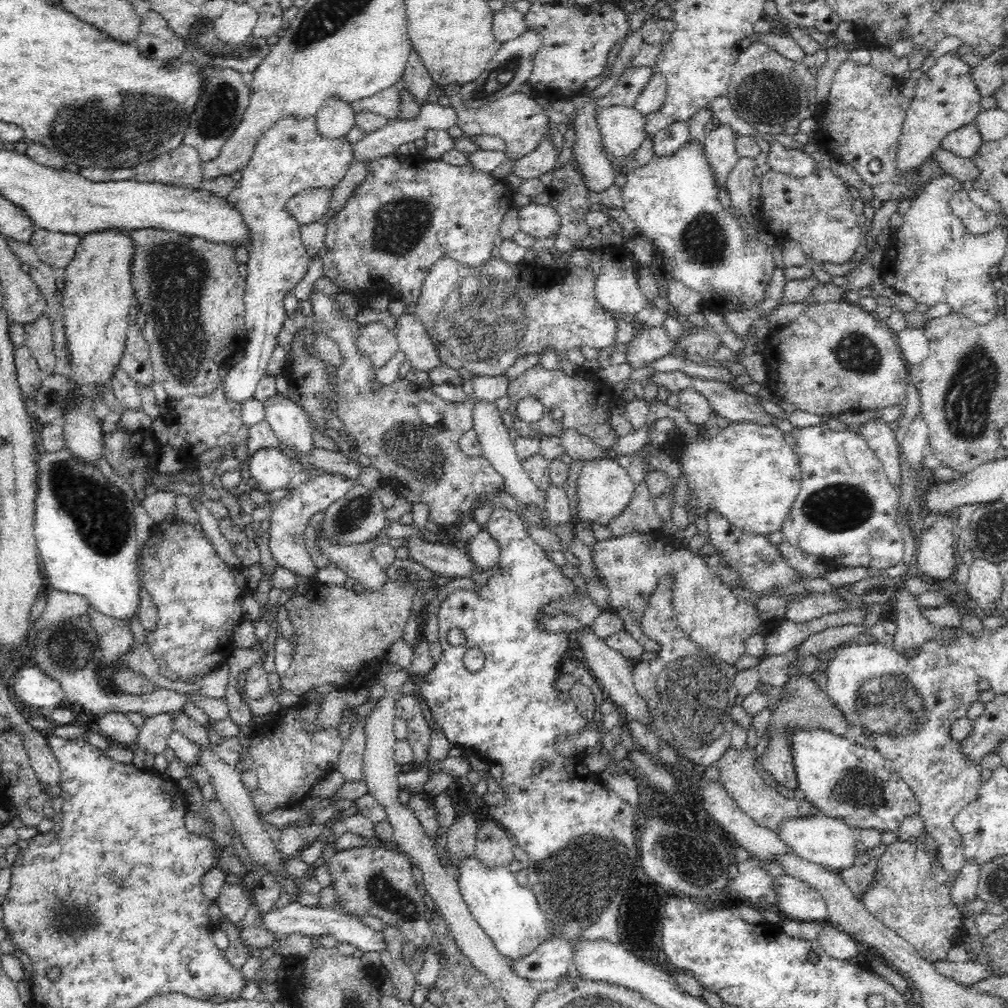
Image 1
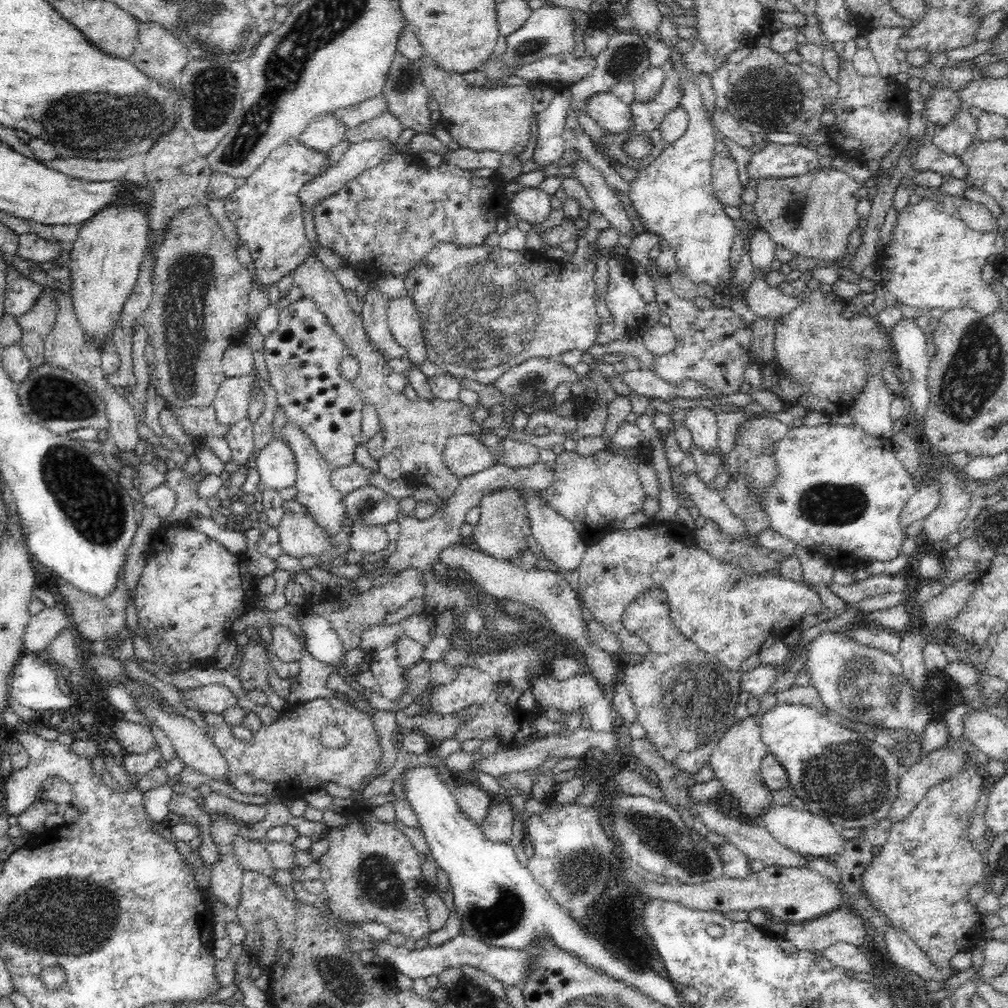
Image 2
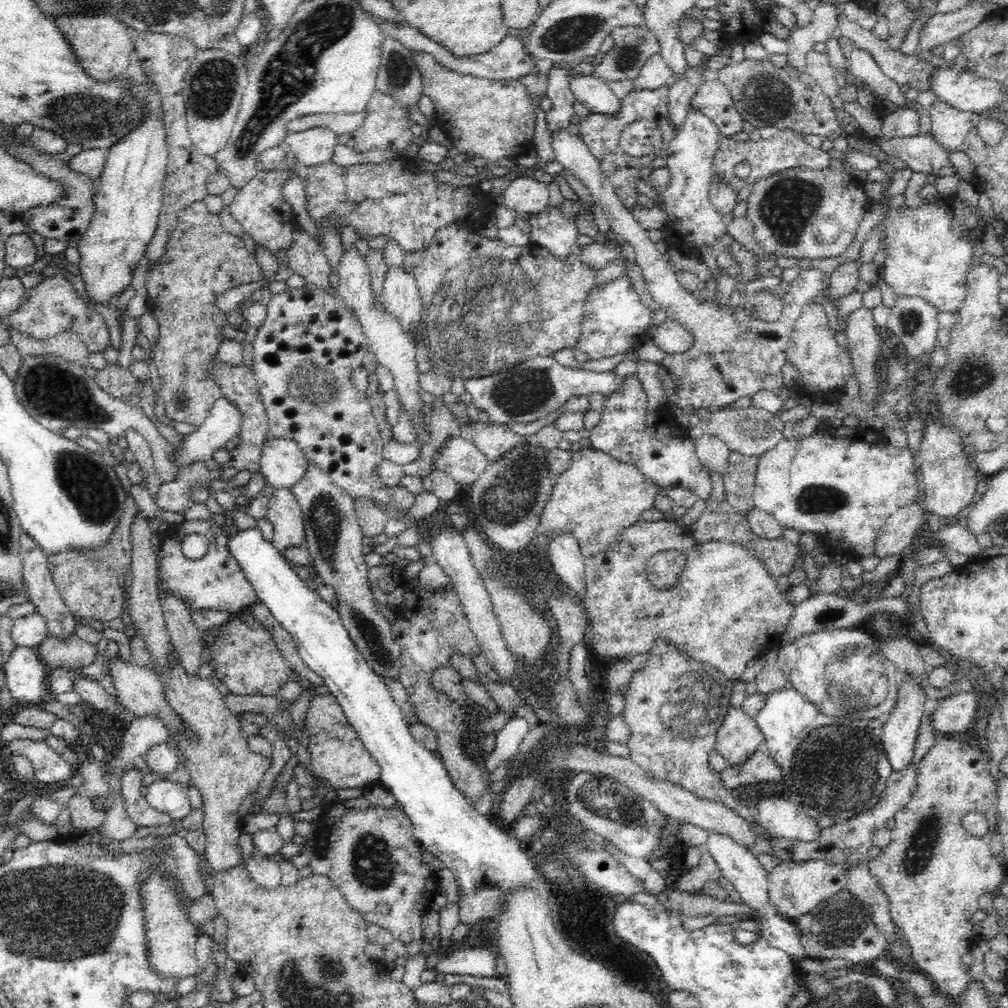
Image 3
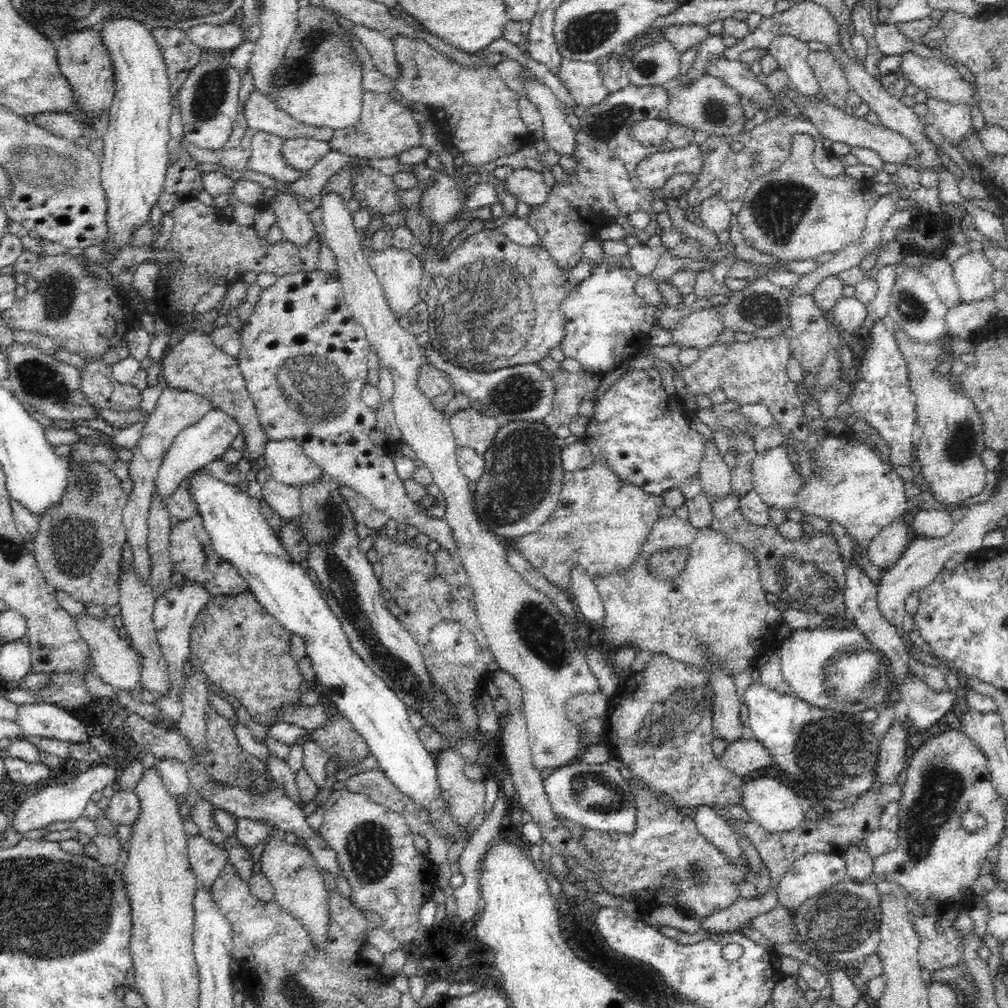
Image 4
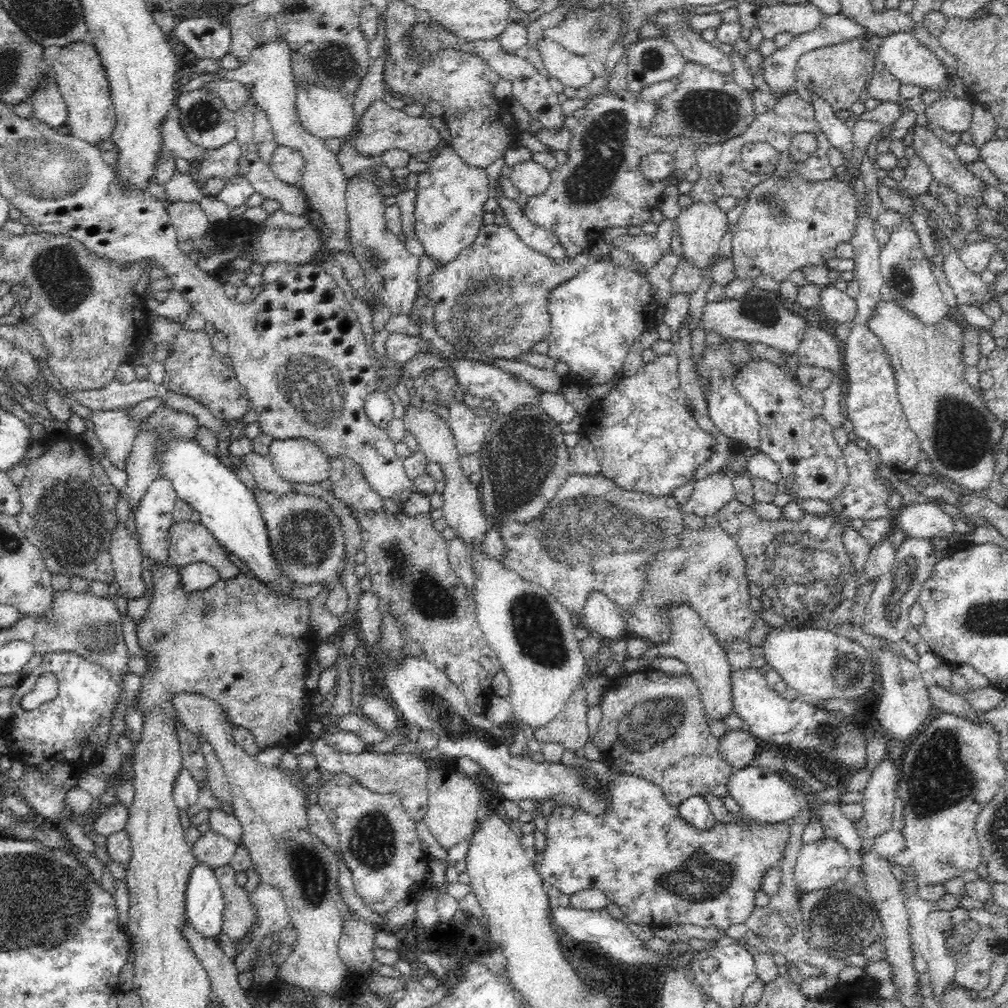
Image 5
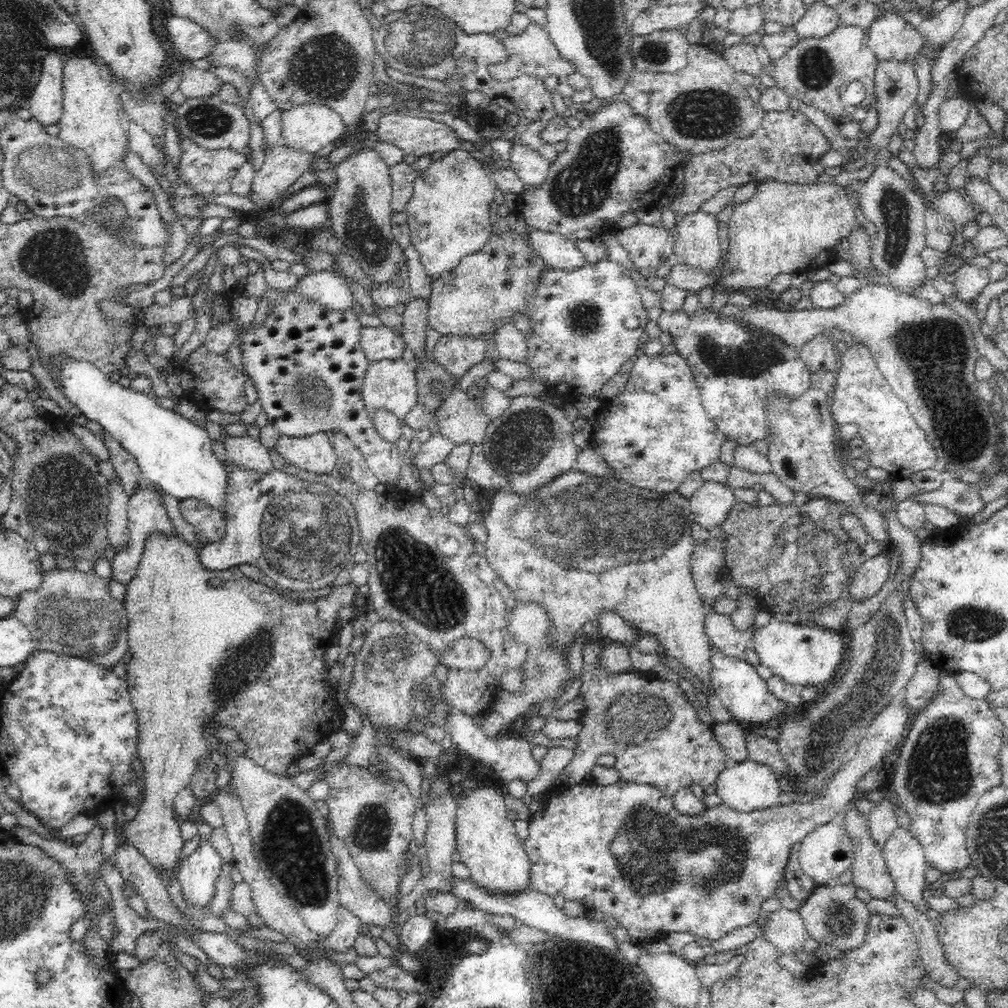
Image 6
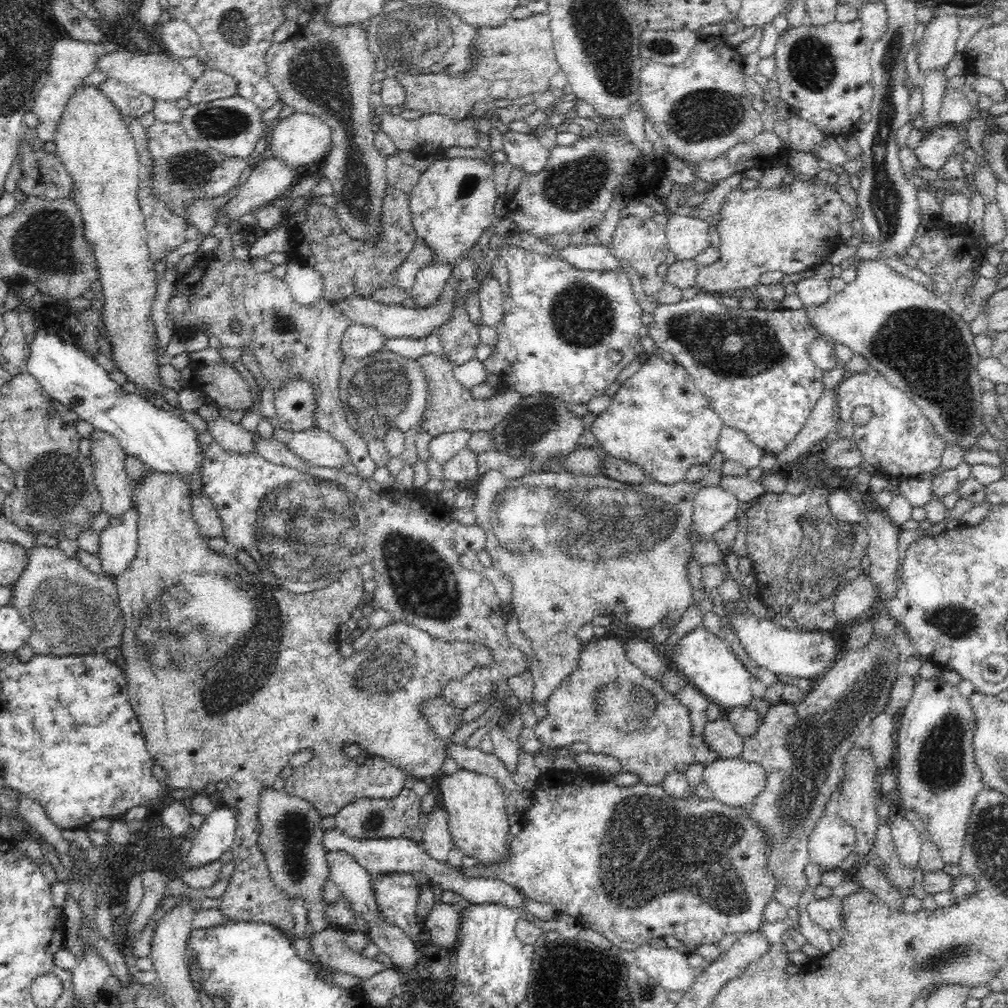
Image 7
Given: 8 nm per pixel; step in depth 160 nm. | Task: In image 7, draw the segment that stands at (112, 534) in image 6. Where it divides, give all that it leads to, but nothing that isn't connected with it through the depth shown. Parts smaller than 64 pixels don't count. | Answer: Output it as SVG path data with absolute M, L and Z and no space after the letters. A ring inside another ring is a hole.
M94 429L89 439L89 459L92 463L95 487L98 488L102 499L101 508L109 518L120 516L132 507L133 487L124 467L127 454L120 441L107 432Z

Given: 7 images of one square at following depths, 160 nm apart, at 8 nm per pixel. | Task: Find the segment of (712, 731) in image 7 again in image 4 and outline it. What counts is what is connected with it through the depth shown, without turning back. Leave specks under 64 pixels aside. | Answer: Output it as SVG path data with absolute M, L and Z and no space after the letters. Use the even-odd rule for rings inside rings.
M752 737L731 742L719 759L722 766L742 778L775 764L769 750Z

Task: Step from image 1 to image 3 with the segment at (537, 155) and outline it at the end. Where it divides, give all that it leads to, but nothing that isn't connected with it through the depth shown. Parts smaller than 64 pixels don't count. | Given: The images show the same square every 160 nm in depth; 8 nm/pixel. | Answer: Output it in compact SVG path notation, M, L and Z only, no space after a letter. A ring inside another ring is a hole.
M551 67L547 74L547 96L552 101L553 107L546 112L546 119L552 137L552 134L556 134L558 130L566 130L571 124L571 117L575 115L574 103L576 100L569 84L571 68Z

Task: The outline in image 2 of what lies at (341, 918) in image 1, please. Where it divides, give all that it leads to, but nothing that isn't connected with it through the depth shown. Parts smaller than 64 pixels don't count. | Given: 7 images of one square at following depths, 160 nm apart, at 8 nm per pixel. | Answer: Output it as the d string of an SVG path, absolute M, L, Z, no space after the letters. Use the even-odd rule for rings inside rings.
M459 933L455 937L445 941L440 946L427 946L423 949L407 949L402 946L394 946L387 940L376 940L375 945L369 944L367 948L372 949L381 958L386 958L398 972L406 974L412 979L426 978L427 976L438 976L444 968L460 968L460 966L474 966L478 970L488 972L496 980L500 980L505 986L516 985L524 982L531 965L533 956L526 951L516 951L514 949L505 949L502 947L493 947L482 942L480 939Z

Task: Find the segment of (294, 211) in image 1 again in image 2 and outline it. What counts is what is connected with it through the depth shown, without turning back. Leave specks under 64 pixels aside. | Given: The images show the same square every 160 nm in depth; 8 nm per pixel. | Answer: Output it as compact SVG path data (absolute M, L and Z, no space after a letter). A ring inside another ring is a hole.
M366 140L364 142L351 144L336 165L328 168L324 174L316 177L312 182L309 182L301 189L299 200L301 201L302 214L304 217L305 233L308 240L310 240L310 244L314 244L314 242L316 242L316 244L319 243L318 234L316 234L313 223L312 207L316 204L322 204L324 198L334 196L334 194L342 188L343 184L354 180L354 177L358 176L362 171L377 165L386 153L391 152L391 146L393 144L394 142L391 140Z

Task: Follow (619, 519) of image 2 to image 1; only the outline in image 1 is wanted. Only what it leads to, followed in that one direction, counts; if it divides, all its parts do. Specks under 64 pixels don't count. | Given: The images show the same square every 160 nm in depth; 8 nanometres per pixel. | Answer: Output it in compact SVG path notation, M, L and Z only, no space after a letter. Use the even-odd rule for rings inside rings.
M610 458L585 460L577 480L576 496L578 496L578 518L584 522L598 522L603 526L622 514L634 496L635 486L628 472L616 461Z

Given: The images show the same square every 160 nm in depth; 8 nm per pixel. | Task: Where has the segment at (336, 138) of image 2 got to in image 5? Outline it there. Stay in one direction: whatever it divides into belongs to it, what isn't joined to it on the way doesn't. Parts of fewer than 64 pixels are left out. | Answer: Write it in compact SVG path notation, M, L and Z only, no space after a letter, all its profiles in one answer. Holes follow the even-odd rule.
M278 145L268 165L278 181L286 185L298 185L303 175L305 160L297 150Z

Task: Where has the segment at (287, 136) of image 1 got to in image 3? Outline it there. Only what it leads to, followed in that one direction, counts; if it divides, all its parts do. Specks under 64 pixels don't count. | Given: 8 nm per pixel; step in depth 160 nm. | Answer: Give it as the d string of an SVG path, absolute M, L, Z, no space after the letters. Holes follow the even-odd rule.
M262 170L243 188L237 190L231 203L228 204L229 212L242 225L245 233L250 234L255 244L266 247L274 257L282 248L289 249L292 244L293 230L298 227L296 214L287 204L282 187L287 180L292 178L293 170ZM223 396L215 400L204 422L197 430L184 435L179 446L173 447L173 461L178 471L192 462L202 463L218 450L225 452L230 438L239 434L242 413Z

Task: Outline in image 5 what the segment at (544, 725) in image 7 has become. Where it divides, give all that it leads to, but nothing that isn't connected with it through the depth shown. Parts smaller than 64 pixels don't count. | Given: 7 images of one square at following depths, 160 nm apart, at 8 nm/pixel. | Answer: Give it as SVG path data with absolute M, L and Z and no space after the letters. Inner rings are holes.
M650 668L640 671L630 669L630 671L626 674L615 677L608 683L608 688L606 688L606 692L604 693L604 696L599 704L602 710L602 719L600 725L598 726L598 732L594 734L593 743L598 747L598 750L600 750L603 754L606 754L609 760L615 761L619 773L639 776L653 782L654 784L657 784L660 788L662 788L667 801L676 808L680 806L679 804L683 800L686 800L691 796L704 796L705 794L712 794L714 796L724 798L729 795L729 790L727 787L728 779L730 778L730 775L734 774L735 770L732 769L732 765L730 765L728 761L724 760L722 753L719 751L718 737L712 734L712 731L707 725L708 715L706 715L705 707L701 701L699 688L696 681L692 679L690 674L687 676L673 676L656 671L655 669L652 670Z

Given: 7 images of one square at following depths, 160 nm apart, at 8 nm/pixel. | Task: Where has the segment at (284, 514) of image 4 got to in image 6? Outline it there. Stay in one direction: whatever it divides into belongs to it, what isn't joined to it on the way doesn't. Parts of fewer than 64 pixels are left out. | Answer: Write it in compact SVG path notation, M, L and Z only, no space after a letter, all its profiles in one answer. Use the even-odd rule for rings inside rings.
M247 434L242 436L228 435L223 444L228 459L242 465L245 469L255 470L260 474L267 474L274 469L272 456L268 454L269 450L257 438Z

